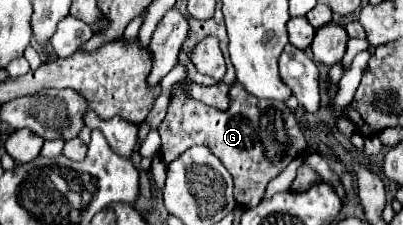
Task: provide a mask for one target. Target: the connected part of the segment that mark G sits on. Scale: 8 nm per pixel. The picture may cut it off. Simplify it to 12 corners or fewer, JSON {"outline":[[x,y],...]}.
{"outline":[[241,85],[227,111],[171,99],[165,167],[193,145],[231,173],[245,209],[307,149],[285,103]]}

